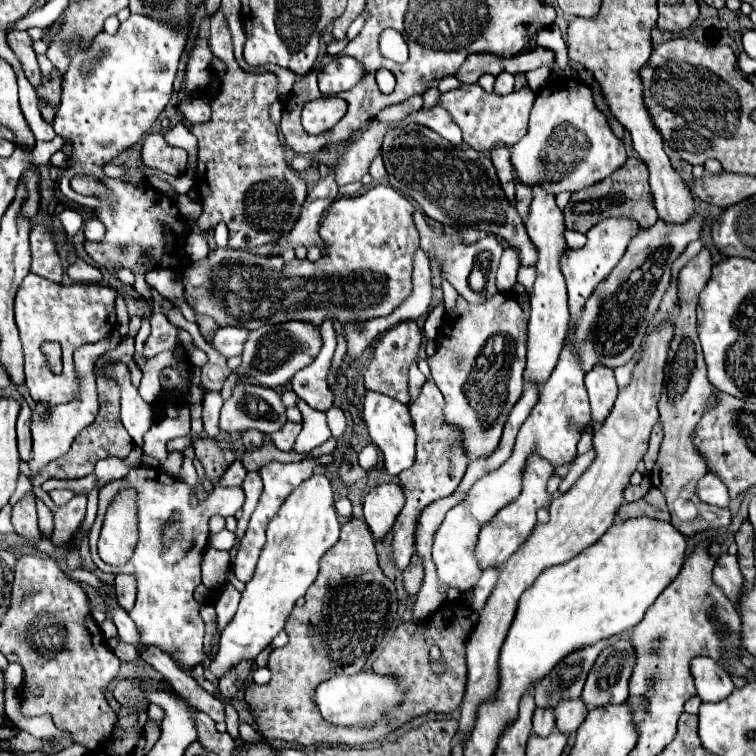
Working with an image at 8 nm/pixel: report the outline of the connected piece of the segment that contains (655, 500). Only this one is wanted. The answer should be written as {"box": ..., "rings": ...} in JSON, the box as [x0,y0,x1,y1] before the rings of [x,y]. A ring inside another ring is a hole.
{"box":[618,488,670,520],"rings":[[[650,488],[650,492],[632,502],[632,504],[622,504],[620,506],[620,512],[618,512],[622,518],[636,518],[636,516],[650,516],[650,518],[658,518],[658,520],[670,520],[670,514],[668,514],[668,508],[666,508],[666,500],[662,496],[662,492],[658,488]]]}

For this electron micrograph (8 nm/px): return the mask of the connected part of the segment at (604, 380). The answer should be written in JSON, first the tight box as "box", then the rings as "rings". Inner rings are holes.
{"box":[586,366,618,422],"rings":[[[598,366],[586,374],[586,390],[592,406],[592,422],[604,422],[618,394],[614,372],[610,368]]]}

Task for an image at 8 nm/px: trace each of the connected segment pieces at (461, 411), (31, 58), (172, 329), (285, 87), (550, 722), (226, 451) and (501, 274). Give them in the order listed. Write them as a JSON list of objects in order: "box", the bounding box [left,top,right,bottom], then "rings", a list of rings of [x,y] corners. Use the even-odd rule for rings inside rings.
[{"box":[428,294,526,460],"rings":[[[494,294],[484,304],[470,304],[462,296],[458,296],[456,306],[450,312],[450,320],[444,320],[438,332],[436,354],[428,358],[428,364],[432,378],[446,400],[444,420],[446,424],[458,428],[466,456],[470,460],[476,460],[494,454],[500,444],[506,418],[522,394],[522,376],[526,368],[526,318],[516,298],[510,294]],[[460,358],[464,360],[464,366],[454,368],[456,360]]]},{"box":[8,30,40,84],"rings":[[[12,30],[8,34],[8,44],[10,48],[14,50],[14,54],[18,56],[24,72],[26,72],[26,78],[34,84],[40,84],[40,68],[38,68],[38,62],[36,62],[36,52],[32,48],[32,38],[26,30]]]},{"box":[144,313,180,358],"rings":[[[155,313],[151,316],[151,333],[144,344],[144,354],[146,358],[152,358],[156,356],[158,352],[164,352],[164,350],[172,350],[176,344],[178,344],[178,332],[180,328],[169,324],[168,319],[163,319],[162,313]]]},{"box":[264,66,296,94],"rings":[[[264,66],[268,72],[274,72],[276,76],[278,76],[278,88],[280,88],[280,94],[284,92],[288,92],[290,94],[290,90],[292,90],[292,86],[294,86],[294,80],[296,80],[296,74],[294,72],[290,72],[290,70],[286,70],[286,68],[280,68],[280,66]]]},{"box":[534,708,554,736],"rings":[[[536,708],[534,712],[534,728],[536,736],[548,736],[554,730],[554,712],[550,708]]]},{"box":[192,438,238,484],"rings":[[[196,438],[192,446],[196,458],[204,468],[204,478],[210,480],[212,484],[216,484],[224,476],[224,472],[234,460],[238,460],[238,454],[230,446],[224,448],[218,440],[212,438]]]},{"box":[496,248,518,292],"rings":[[[506,248],[496,272],[496,288],[500,292],[510,292],[512,286],[516,284],[516,272],[518,272],[518,260],[516,260],[516,252],[512,252],[512,248]]]}]

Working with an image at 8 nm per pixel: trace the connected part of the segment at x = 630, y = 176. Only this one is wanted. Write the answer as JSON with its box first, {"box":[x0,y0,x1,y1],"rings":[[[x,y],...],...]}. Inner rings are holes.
{"box":[564,158,658,232],"rings":[[[628,158],[622,168],[618,168],[614,174],[604,178],[602,182],[596,182],[584,190],[578,190],[572,194],[568,206],[564,208],[564,224],[568,230],[586,232],[592,224],[596,224],[600,218],[608,216],[634,216],[642,228],[652,226],[658,220],[656,208],[648,202],[650,186],[648,186],[648,168],[640,158]],[[596,210],[602,210],[596,214]]]}

